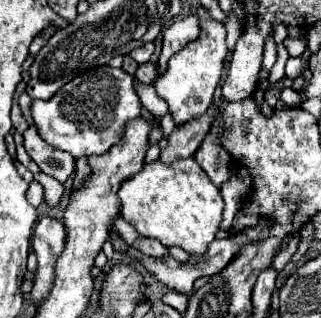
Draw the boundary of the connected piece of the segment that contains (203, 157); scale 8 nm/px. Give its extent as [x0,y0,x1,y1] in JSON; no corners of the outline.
[194,119,232,187]

